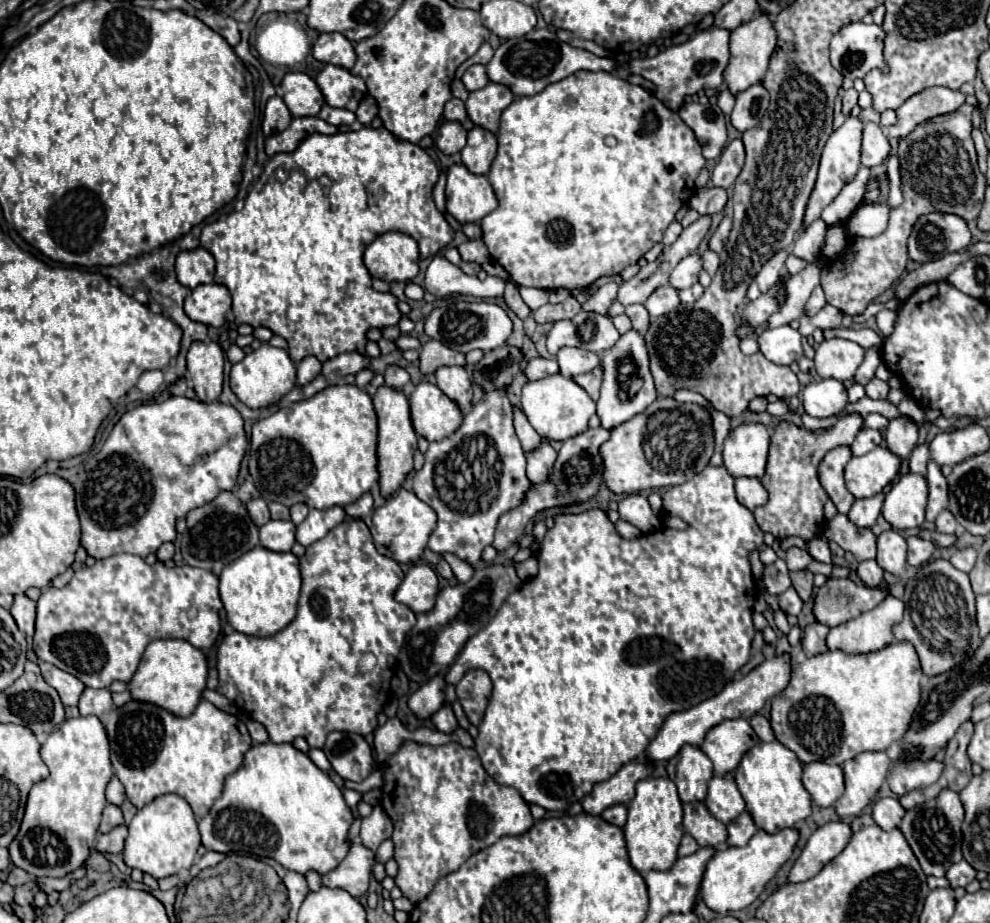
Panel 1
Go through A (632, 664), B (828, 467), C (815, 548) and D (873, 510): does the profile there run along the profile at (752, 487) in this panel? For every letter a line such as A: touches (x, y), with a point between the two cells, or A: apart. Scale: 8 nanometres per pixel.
A: touches (738, 499)
B: apart
C: apart
D: apart

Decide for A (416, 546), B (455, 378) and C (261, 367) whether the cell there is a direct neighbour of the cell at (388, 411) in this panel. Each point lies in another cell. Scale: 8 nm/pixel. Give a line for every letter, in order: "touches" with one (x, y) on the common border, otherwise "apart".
A: touches (394, 493)
B: apart
C: apart

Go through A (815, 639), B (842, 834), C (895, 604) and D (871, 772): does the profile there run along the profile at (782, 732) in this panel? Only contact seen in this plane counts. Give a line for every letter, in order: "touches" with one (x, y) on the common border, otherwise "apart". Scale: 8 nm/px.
A: touches (816, 654)
B: apart
C: touches (861, 653)
D: touches (864, 752)

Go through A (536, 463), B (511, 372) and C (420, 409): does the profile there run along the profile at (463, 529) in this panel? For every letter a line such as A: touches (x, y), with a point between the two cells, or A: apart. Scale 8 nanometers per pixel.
A: touches (526, 471)
B: touches (495, 389)
C: touches (453, 432)

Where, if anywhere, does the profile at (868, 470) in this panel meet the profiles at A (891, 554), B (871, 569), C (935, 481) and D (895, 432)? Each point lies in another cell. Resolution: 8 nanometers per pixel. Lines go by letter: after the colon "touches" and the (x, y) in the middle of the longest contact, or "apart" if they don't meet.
A: apart
B: apart
C: apart
D: touches (894, 453)

